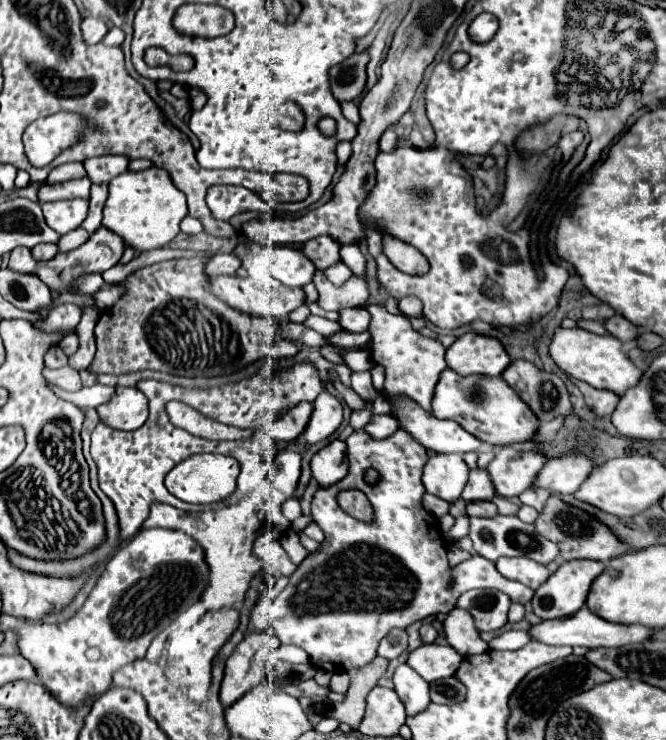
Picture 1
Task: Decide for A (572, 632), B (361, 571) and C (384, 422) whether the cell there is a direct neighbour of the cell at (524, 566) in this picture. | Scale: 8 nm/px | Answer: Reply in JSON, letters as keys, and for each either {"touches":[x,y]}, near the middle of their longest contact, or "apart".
{"A":"apart","B":{"touches":[512,580]},"C":"apart"}

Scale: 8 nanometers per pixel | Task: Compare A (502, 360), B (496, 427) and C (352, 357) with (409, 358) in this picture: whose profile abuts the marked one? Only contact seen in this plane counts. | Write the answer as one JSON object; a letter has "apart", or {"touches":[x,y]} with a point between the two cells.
{"A":{"touches":[444,358]},"B":{"touches":[434,388]},"C":{"touches":[371,357]}}

